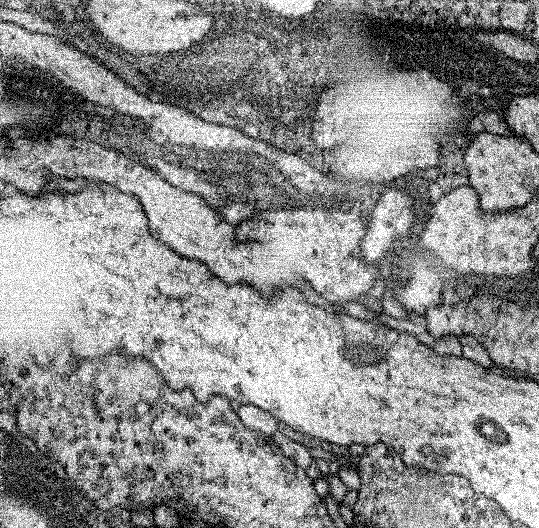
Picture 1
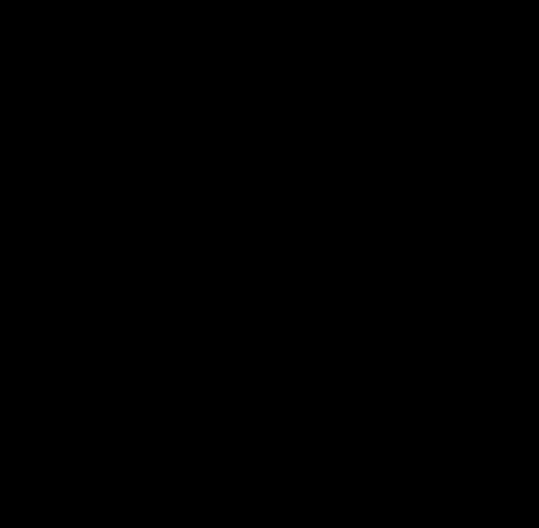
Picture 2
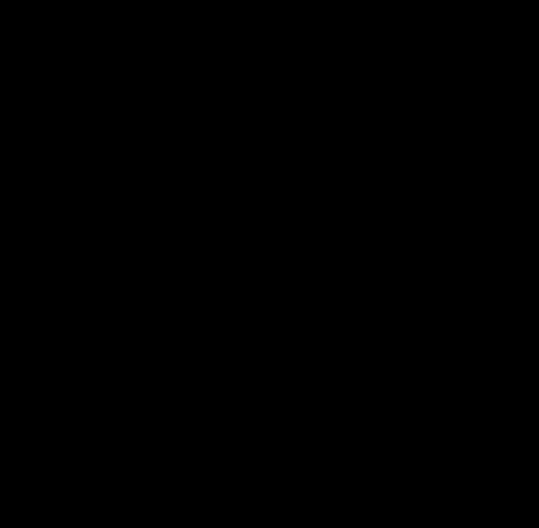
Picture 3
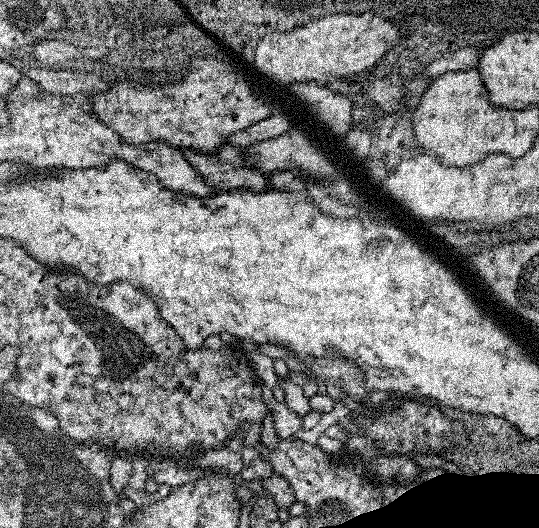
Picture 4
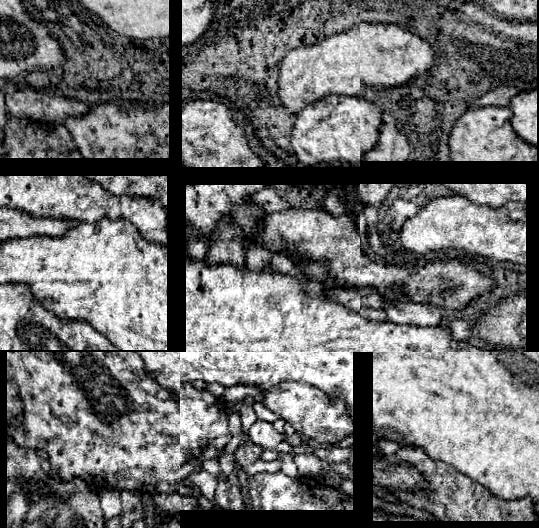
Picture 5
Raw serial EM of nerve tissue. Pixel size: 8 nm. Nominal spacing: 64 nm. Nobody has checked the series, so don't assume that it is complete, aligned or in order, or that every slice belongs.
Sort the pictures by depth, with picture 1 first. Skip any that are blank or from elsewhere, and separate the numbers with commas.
1, 4, 5

